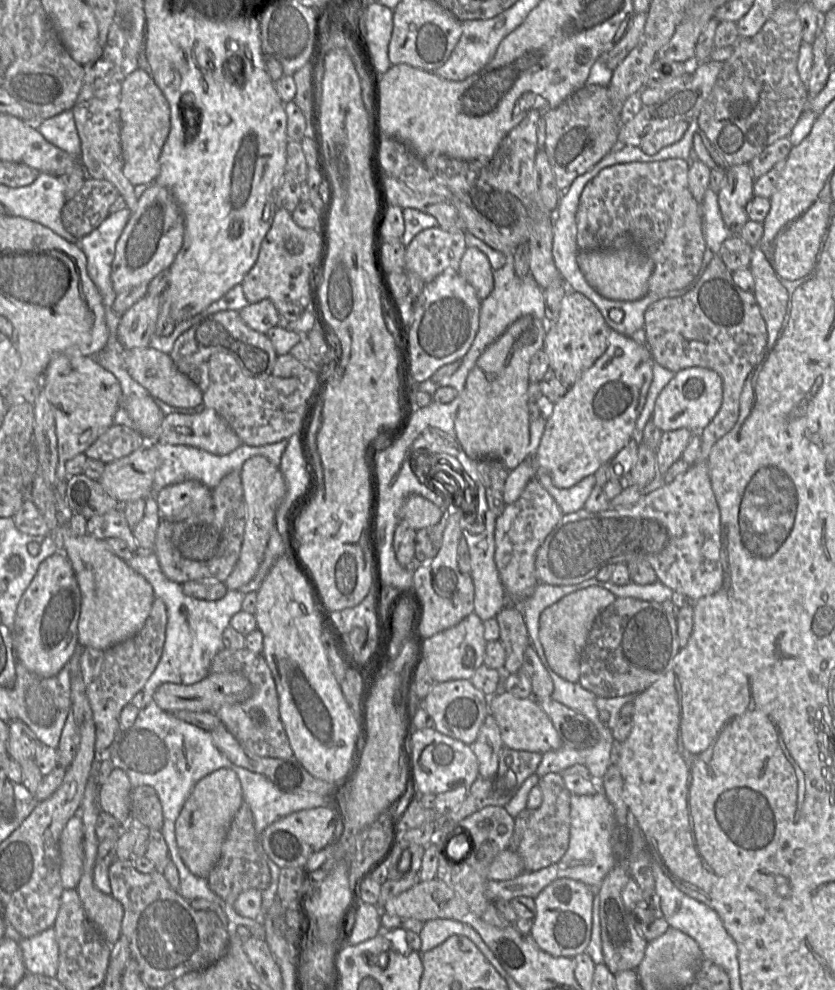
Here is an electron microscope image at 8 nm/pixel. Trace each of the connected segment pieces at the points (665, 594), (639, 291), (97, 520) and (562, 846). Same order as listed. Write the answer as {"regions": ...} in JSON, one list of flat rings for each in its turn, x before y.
{"regions":[[[590,578,580,585,580,589,589,586,599,586,612,592,616,597,633,597,646,601,662,603,667,599,671,599,673,591,662,584,659,579,656,582,639,585,629,582,626,585,615,585,609,581,599,581,596,578]],[[629,236,618,237,608,249,579,250,577,263,587,283,601,296,616,301,636,301,648,293,654,262]],[[122,507,88,519,87,535,91,535,99,540,119,538,123,540,134,553,139,549,133,531,127,523]],[[547,773,539,778,542,803,536,809,523,809,515,817,515,827,508,848,517,853,524,863,525,871,536,871,559,861,570,840,570,792,562,774]]]}

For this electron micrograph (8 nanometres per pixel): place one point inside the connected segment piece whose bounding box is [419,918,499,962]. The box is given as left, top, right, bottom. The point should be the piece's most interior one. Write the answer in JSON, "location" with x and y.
{"location":[435,932]}

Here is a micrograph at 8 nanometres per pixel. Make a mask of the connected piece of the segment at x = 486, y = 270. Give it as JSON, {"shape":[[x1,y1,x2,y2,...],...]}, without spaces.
{"shape":[[466,247,458,273,475,289,481,302,493,290,493,269,487,256,476,247]]}

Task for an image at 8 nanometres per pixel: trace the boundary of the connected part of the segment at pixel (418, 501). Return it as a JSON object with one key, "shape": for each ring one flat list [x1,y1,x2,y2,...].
{"shape":[[410,494,400,510,400,521,407,522,414,530,433,526,441,517,440,508,418,494]]}

